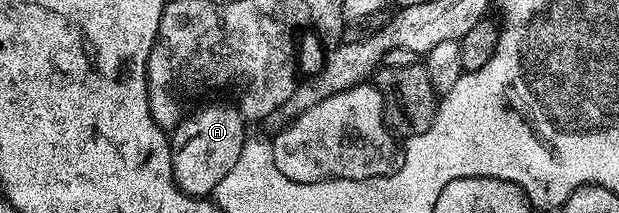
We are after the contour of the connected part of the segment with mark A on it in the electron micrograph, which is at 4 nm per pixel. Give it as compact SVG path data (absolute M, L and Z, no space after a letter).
M230 106L203 107L195 112L192 110L174 127L170 136L171 160L175 183L184 195L210 196L217 189L221 177L233 169L243 148L245 120L240 115L238 106Z

